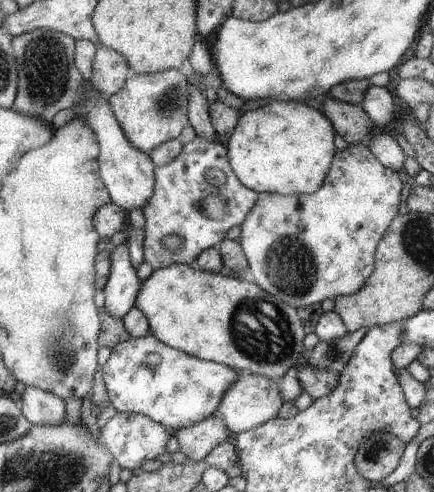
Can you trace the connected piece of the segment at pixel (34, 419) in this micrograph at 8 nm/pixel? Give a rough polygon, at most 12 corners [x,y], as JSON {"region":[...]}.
{"region":[[26,386],[16,402],[32,426],[64,420],[64,400]]}

